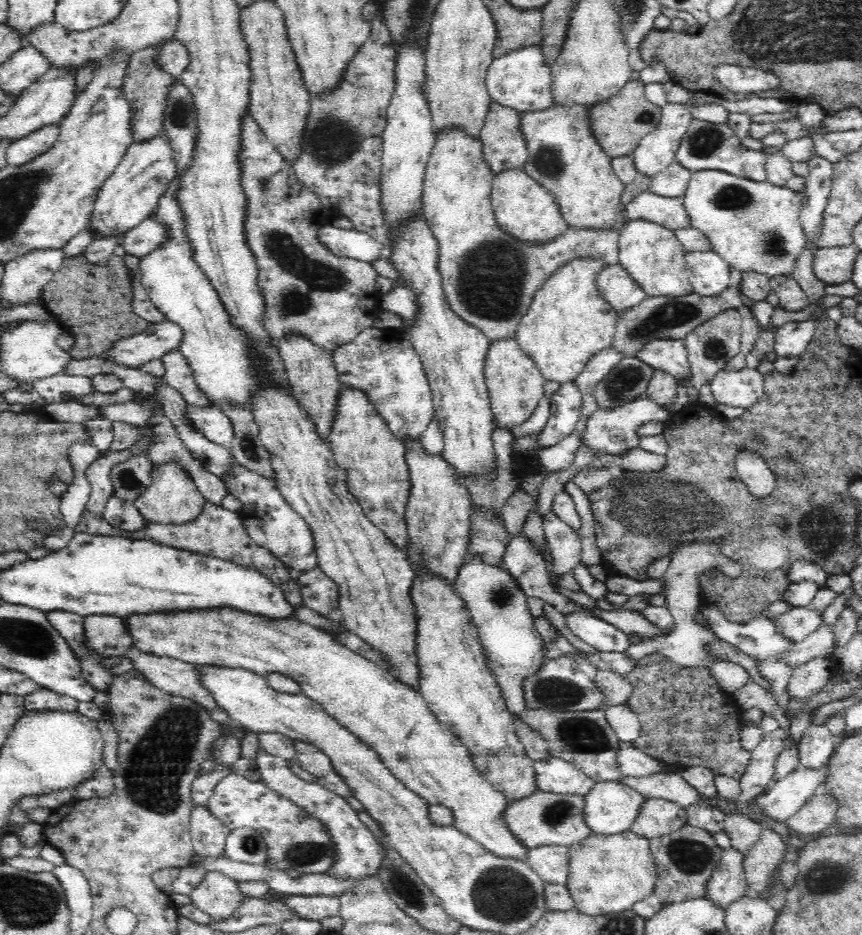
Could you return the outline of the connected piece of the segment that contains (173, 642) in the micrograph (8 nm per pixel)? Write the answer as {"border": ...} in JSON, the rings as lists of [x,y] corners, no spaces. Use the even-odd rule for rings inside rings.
{"border":[[[228,606],[138,613],[124,617],[123,625],[133,640],[133,645],[142,652],[167,656],[193,665],[247,668],[259,675],[280,673],[289,676],[300,685],[304,695],[321,704],[323,710],[337,723],[376,752],[381,764],[388,768],[400,784],[424,799],[429,807],[439,805],[448,808],[452,812],[454,828],[498,858],[528,863],[530,848],[514,835],[505,822],[505,813],[510,803],[504,793],[494,789],[480,775],[464,744],[432,714],[421,693],[400,683],[374,661],[344,646],[330,632],[300,622],[294,617],[269,617]]]}

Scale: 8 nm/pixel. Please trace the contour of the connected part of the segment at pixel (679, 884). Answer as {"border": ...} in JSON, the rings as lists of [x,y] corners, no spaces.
{"border":[[[686,825],[676,832],[650,839],[658,880],[654,892],[644,900],[639,900],[632,906],[632,910],[649,919],[665,904],[706,897],[709,880],[712,879],[723,854],[723,849],[716,844],[712,836],[706,829]]]}

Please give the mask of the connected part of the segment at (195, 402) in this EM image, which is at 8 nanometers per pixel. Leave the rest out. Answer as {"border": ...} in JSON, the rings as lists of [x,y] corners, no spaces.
{"border":[[[178,349],[165,354],[161,361],[165,368],[163,380],[172,385],[187,404],[193,406],[209,405],[204,395],[200,393],[200,390],[195,385],[194,375],[188,366],[187,360]]]}

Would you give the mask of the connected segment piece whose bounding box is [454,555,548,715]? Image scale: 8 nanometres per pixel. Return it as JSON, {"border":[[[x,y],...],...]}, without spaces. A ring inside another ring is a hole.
{"border":[[[471,555],[470,562],[460,568],[454,588],[460,591],[460,597],[469,610],[470,621],[485,656],[487,669],[501,688],[508,710],[513,715],[520,714],[527,709],[524,682],[536,676],[548,659],[548,649],[534,624],[527,596],[503,566],[486,566],[479,560],[472,559]]]}

